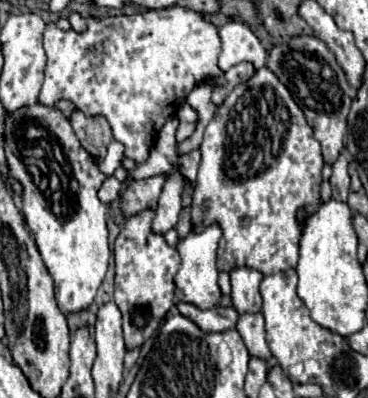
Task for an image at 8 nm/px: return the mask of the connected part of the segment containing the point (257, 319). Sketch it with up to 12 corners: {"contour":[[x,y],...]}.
{"contour":[[242,313],[236,331],[250,355],[272,357],[262,313]]}

